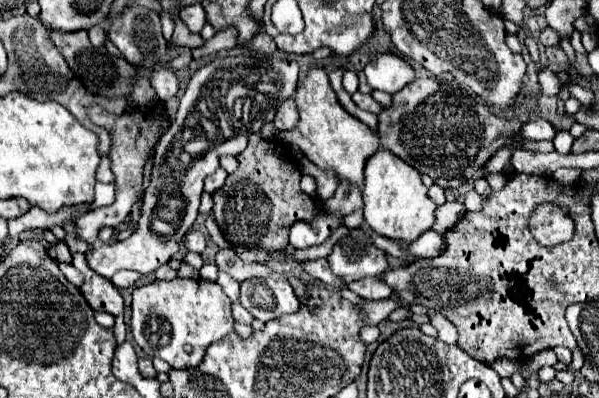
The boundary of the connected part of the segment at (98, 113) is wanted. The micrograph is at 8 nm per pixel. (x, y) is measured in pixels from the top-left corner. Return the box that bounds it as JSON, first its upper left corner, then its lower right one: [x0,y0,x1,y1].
[73,106,159,244]

